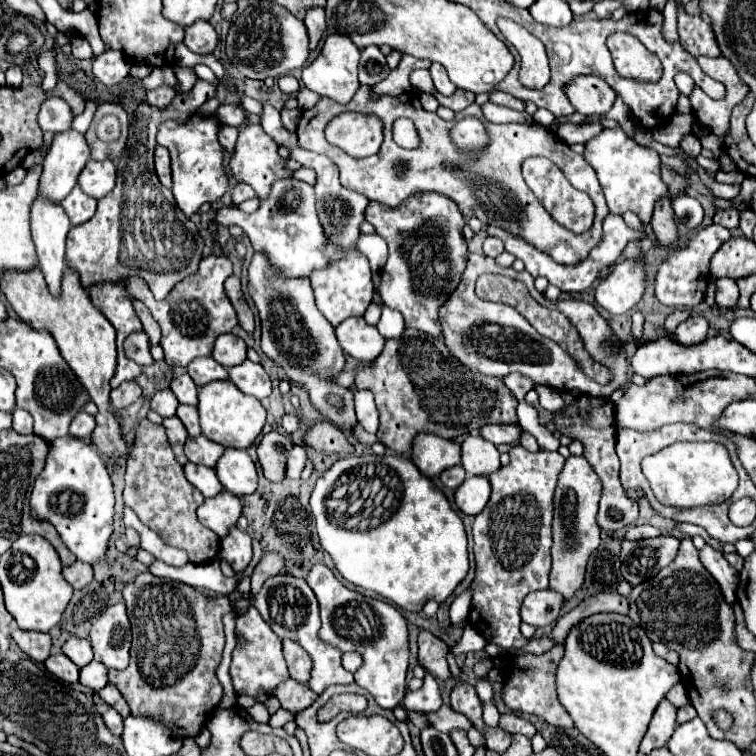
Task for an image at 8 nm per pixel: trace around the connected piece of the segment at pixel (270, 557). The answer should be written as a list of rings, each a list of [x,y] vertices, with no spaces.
[[[265,552],[251,576],[251,592],[259,592],[267,578],[277,576],[285,568],[285,558],[279,552]]]

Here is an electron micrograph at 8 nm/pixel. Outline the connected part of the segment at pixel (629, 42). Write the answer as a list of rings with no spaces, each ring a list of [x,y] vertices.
[[[614,32],[607,40],[613,56],[615,70],[631,80],[657,82],[663,72],[661,62],[636,37],[624,32]]]

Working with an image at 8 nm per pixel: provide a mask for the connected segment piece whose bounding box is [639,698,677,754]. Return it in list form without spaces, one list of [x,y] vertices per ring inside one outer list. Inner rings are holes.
[[[663,698],[663,700],[659,702],[659,706],[657,706],[657,710],[655,710],[651,722],[649,722],[647,734],[645,734],[643,740],[641,740],[639,752],[649,754],[651,750],[661,748],[661,746],[667,744],[669,736],[671,736],[671,734],[675,732],[675,728],[677,728],[677,724],[675,724],[675,712],[677,712],[677,708],[675,708],[667,698]]]

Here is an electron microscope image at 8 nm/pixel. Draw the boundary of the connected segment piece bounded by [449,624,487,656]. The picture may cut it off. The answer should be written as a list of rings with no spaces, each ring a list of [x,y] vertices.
[[[465,626],[465,630],[463,630],[463,638],[455,644],[455,646],[451,646],[451,654],[453,656],[459,656],[459,654],[469,654],[469,652],[479,652],[479,650],[483,650],[485,648],[485,644],[487,644],[487,640],[473,628],[473,626]]]

